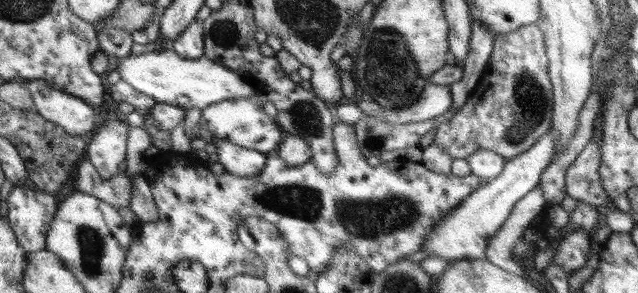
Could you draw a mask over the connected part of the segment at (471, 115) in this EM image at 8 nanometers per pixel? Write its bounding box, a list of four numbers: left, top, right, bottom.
[433,23,553,160]

